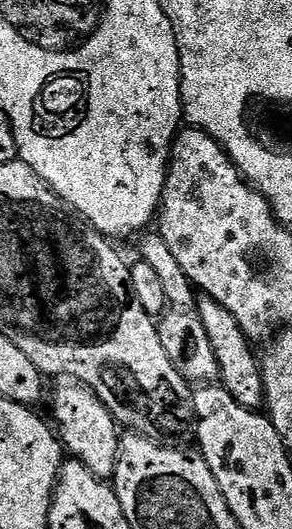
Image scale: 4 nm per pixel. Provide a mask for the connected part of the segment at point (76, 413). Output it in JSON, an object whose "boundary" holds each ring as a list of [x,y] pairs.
{"boundary":[[[64,382],[56,392],[58,439],[71,459],[82,462],[100,480],[111,481],[120,463],[121,429],[106,406],[83,384]]]}

